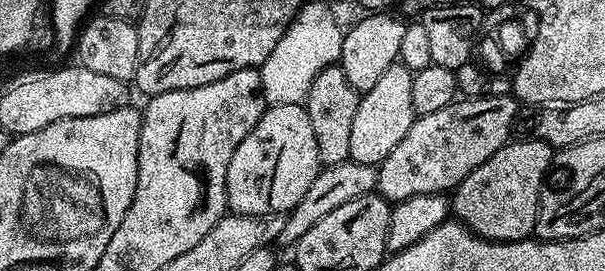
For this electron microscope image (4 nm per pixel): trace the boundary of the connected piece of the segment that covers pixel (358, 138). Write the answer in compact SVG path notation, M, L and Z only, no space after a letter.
M399 62L387 66L387 70L358 99L357 109L355 110L355 119L351 125L351 148L349 150L349 159L360 164L372 164L379 166L407 138L407 130L411 130L415 119L415 113L411 106L411 82L413 73L408 72Z

